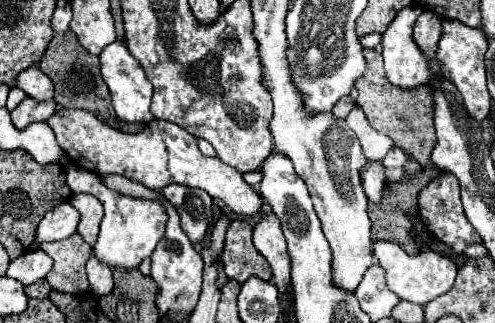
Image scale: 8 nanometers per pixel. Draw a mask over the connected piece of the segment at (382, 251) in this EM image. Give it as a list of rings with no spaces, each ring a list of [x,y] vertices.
[[[375,241],[373,243],[373,253],[375,253],[379,265],[385,269],[387,287],[399,299],[405,299],[405,301],[415,303],[415,305],[427,305],[435,297],[439,297],[439,295],[449,291],[457,275],[455,263],[451,259],[435,253],[435,251],[421,251],[419,255],[411,257],[397,243],[391,243],[391,241]]]

